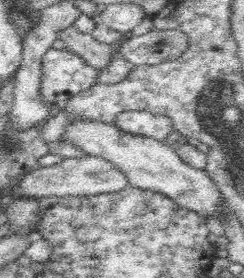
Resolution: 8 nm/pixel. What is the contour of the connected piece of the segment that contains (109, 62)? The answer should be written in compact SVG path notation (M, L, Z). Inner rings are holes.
M74 25L59 32L59 40L65 43L65 50L79 55L87 65L101 73L115 65L112 49L101 44L91 34L83 34Z

